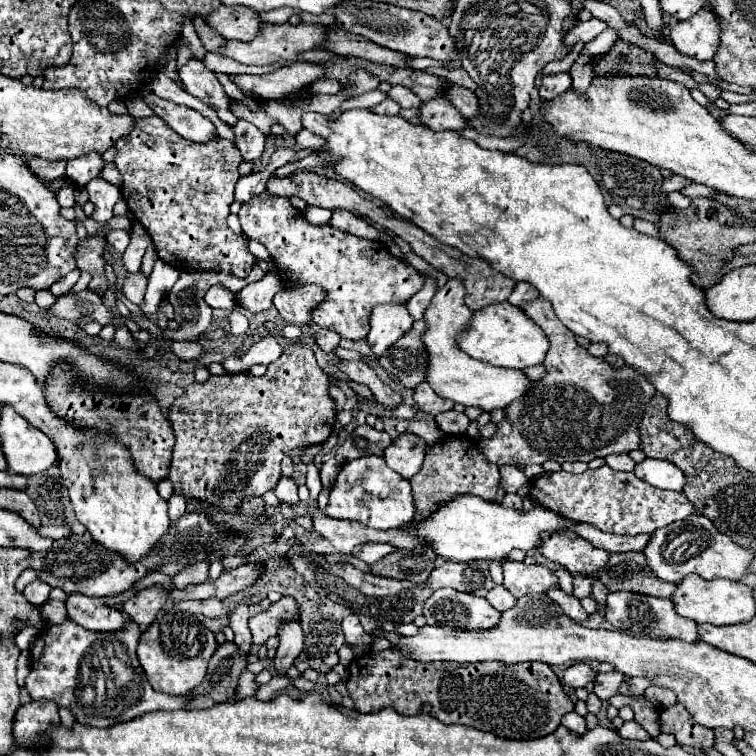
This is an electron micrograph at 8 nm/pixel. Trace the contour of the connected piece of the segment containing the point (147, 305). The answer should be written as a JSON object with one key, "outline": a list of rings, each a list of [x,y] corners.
{"outline":[[[156,261],[156,265],[154,265],[154,269],[150,273],[150,281],[148,281],[146,295],[144,295],[144,307],[142,307],[144,315],[156,313],[160,299],[170,293],[172,285],[178,281],[178,277],[180,277],[178,269],[170,267],[164,261]]]}

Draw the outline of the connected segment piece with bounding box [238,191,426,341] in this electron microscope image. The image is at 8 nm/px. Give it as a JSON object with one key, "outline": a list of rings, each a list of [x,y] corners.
{"outline":[[[260,193],[242,203],[238,213],[242,231],[264,243],[276,261],[278,275],[286,287],[316,283],[326,291],[326,299],[312,311],[316,325],[336,331],[344,339],[364,339],[370,331],[370,311],[382,303],[408,303],[422,289],[426,277],[406,261],[390,255],[382,241],[368,241],[330,225],[314,227],[286,197]]]}

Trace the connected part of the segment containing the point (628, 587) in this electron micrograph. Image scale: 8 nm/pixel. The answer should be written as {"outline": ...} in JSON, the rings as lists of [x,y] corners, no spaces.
{"outline":[[[642,551],[612,553],[610,561],[606,567],[602,567],[598,577],[608,587],[608,591],[632,591],[662,599],[670,599],[676,591],[674,583],[654,577]]]}

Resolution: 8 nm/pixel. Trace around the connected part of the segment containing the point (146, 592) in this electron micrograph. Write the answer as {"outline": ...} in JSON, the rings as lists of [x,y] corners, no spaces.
{"outline":[[[152,585],[152,587],[138,591],[138,595],[134,599],[128,599],[120,609],[128,615],[128,619],[136,621],[142,629],[146,629],[156,619],[158,611],[166,607],[168,593],[170,593],[168,587]]]}

